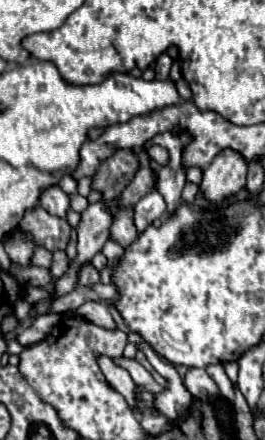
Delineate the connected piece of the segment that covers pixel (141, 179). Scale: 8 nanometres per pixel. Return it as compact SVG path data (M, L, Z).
M145 149L139 151L139 171L137 175L133 177L133 181L127 185L127 189L123 191L121 195L121 205L123 207L129 207L129 205L135 205L141 197L145 197L147 193L155 191L155 185L157 185L157 171L153 171L149 167L149 155Z

